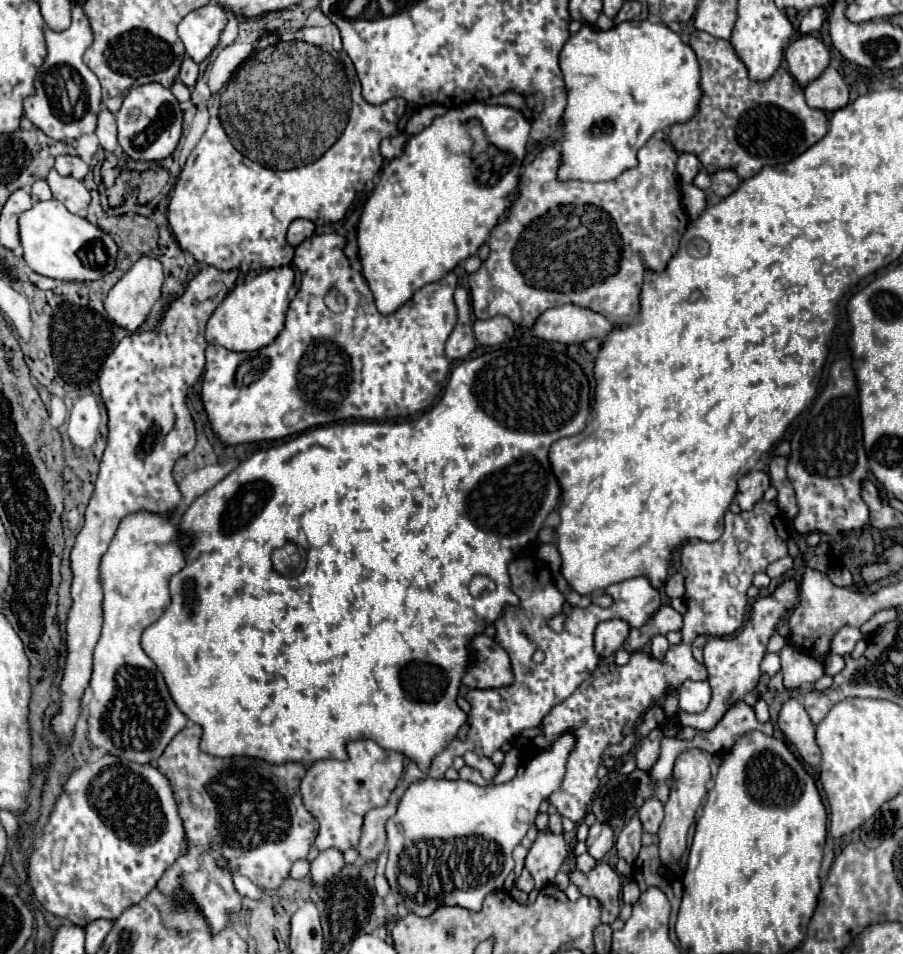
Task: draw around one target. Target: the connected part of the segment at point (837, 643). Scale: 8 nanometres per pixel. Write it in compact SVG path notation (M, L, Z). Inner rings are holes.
M841 627L835 635L833 635L833 641L831 641L831 653L835 655L847 655L853 651L855 643L861 639L861 631L857 627Z

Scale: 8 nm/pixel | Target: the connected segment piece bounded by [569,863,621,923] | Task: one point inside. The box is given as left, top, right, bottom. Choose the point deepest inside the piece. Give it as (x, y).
(602, 882)

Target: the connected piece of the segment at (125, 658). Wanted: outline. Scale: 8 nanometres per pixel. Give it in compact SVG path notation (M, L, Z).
M133 513L125 517L101 559L103 631L93 653L93 697L87 705L91 749L105 749L139 765L159 759L169 741L185 727L187 717L173 703L161 673L141 649L141 633L169 607L169 581L185 567L175 517Z

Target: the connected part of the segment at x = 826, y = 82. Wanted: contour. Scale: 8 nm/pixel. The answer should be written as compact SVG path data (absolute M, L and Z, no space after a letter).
M827 67L803 91L809 105L821 111L835 111L849 103L849 89L843 77L833 67Z

